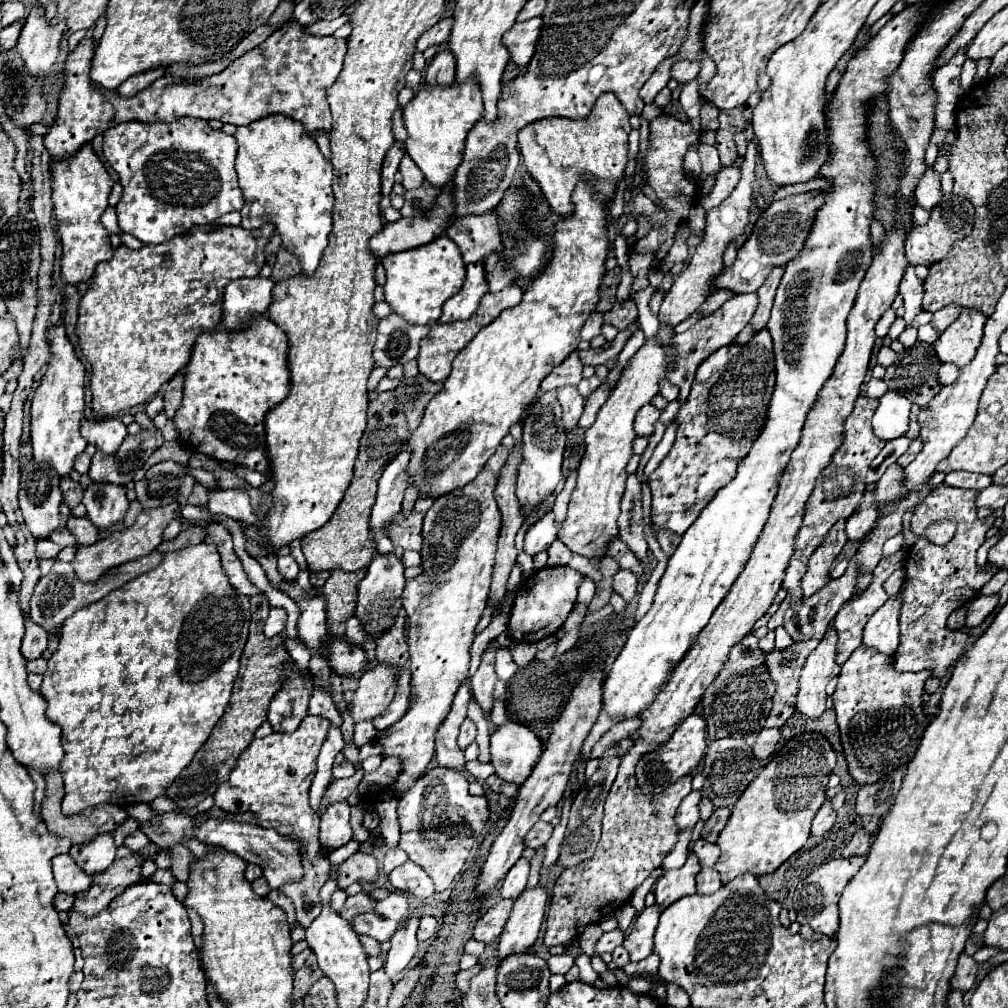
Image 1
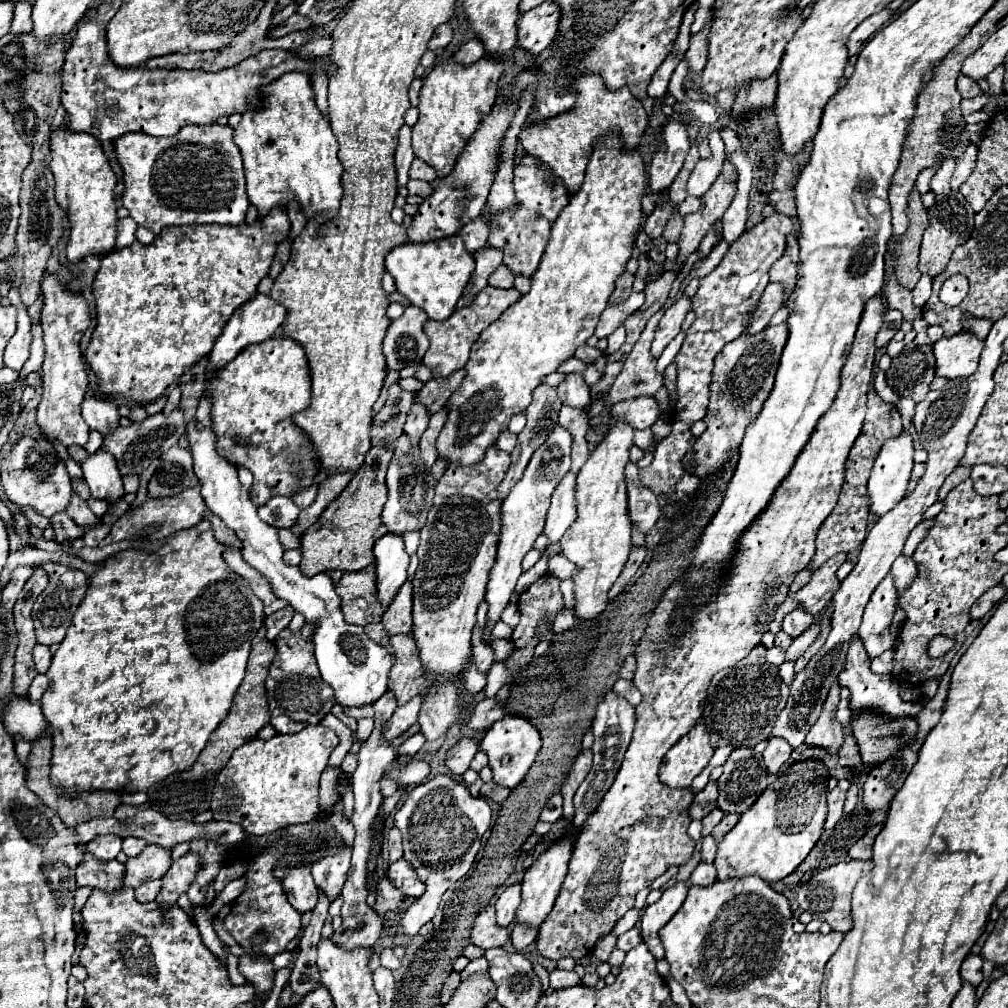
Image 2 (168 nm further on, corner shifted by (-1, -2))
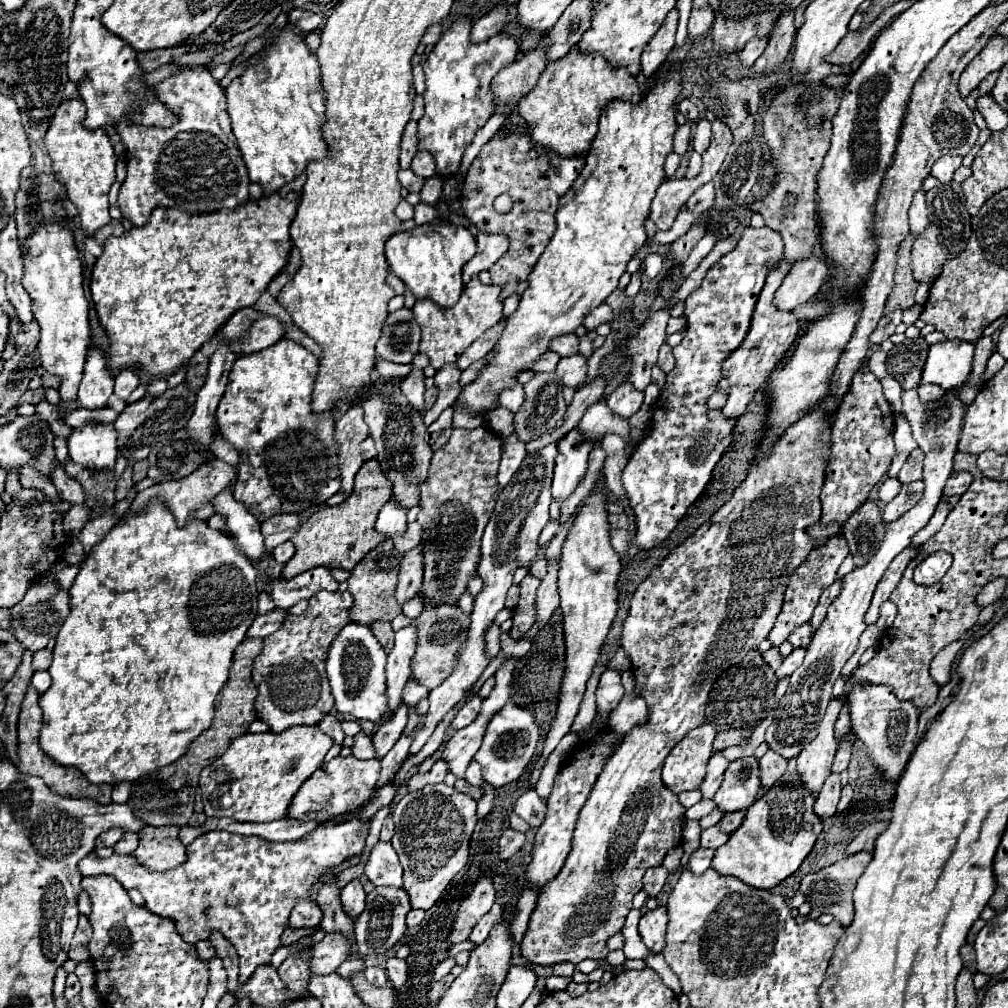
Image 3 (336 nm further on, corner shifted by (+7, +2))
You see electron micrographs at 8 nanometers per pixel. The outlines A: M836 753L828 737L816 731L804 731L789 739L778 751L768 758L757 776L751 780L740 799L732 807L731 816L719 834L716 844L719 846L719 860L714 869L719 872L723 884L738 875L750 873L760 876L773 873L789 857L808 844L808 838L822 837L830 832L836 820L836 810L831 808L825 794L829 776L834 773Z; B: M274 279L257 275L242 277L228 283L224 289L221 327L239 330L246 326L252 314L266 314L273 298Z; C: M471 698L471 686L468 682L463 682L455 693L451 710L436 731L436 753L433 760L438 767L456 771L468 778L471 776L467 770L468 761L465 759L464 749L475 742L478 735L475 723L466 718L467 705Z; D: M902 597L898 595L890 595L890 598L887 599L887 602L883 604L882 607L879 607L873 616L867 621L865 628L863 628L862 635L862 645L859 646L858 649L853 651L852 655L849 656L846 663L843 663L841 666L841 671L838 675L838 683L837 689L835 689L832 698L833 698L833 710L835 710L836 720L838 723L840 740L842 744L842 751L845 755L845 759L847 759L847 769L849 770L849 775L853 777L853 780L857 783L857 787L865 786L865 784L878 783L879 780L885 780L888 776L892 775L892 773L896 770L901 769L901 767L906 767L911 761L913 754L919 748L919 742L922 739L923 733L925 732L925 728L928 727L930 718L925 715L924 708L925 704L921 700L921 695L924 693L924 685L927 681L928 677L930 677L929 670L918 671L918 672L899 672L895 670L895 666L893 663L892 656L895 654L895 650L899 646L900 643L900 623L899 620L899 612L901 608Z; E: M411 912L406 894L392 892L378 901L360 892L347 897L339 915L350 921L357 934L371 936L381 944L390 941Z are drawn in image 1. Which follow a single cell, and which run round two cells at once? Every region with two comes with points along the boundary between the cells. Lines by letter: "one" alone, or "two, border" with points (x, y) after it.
A: two, border (827, 799), (812, 818), (809, 831), (811, 836)
B: one
C: two, border (466, 718), (459, 725), (456, 740), (456, 743), (463, 750)
D: two, border (862, 643), (864, 646), (891, 656)
E: two, border (378, 901), (371, 911), (354, 915), (349, 920)

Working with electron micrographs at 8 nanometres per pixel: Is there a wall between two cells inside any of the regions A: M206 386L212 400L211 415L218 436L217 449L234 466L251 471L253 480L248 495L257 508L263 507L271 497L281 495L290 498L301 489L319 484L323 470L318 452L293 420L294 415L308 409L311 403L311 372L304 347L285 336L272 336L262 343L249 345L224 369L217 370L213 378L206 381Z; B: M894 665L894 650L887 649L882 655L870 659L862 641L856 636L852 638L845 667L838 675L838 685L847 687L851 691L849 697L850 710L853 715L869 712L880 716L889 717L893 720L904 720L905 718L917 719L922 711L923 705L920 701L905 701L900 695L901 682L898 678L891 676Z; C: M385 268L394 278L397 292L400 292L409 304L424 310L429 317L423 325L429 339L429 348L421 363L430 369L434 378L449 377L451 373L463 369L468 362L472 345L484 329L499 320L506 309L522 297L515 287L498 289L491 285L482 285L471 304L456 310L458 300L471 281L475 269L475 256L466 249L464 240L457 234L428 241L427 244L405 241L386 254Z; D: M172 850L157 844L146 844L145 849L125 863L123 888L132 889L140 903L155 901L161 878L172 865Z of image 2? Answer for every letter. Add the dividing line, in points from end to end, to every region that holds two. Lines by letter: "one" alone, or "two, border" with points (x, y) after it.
A: one
B: two, border (871, 659), (869, 663), (871, 670), (875, 673), (887, 673), (889, 675)
C: two, border (455, 310), (442, 320), (428, 318)
D: two, border (160, 879), (147, 880), (132, 889)

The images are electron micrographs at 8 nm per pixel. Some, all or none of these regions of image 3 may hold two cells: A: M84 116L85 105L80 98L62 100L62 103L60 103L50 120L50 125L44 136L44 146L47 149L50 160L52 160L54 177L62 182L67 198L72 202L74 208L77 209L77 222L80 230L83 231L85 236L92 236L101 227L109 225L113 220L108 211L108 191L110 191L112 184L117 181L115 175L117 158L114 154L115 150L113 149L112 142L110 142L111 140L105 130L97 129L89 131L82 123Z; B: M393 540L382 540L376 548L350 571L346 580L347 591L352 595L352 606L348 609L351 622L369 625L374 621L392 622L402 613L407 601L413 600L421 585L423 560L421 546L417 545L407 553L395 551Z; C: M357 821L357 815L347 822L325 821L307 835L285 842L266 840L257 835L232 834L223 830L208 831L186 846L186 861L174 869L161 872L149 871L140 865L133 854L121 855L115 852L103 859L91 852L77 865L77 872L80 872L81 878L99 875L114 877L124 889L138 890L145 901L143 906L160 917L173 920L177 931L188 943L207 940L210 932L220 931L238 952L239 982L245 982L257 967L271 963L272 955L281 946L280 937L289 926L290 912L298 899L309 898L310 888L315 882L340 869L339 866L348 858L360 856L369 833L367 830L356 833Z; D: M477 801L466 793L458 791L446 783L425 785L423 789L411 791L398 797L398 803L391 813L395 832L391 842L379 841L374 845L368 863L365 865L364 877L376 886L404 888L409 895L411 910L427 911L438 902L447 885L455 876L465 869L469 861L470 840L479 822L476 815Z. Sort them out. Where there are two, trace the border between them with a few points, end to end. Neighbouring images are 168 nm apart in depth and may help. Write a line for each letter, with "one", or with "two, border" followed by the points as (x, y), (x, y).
A: one
B: two, border (403, 554), (399, 560), (396, 584), (392, 590), (392, 595), (401, 607)
C: one
D: two, border (391, 842), (401, 864), (403, 887)

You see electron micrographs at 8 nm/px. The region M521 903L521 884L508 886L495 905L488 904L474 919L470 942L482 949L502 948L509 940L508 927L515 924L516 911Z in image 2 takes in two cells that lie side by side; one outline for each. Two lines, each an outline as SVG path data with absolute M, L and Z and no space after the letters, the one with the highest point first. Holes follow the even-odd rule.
M521 884L508 886L495 903L496 925L508 928L515 924L516 911L521 903Z
M488 904L480 910L474 919L474 926L470 933L470 942L482 949L502 948L509 933L507 928L496 925L495 905Z

